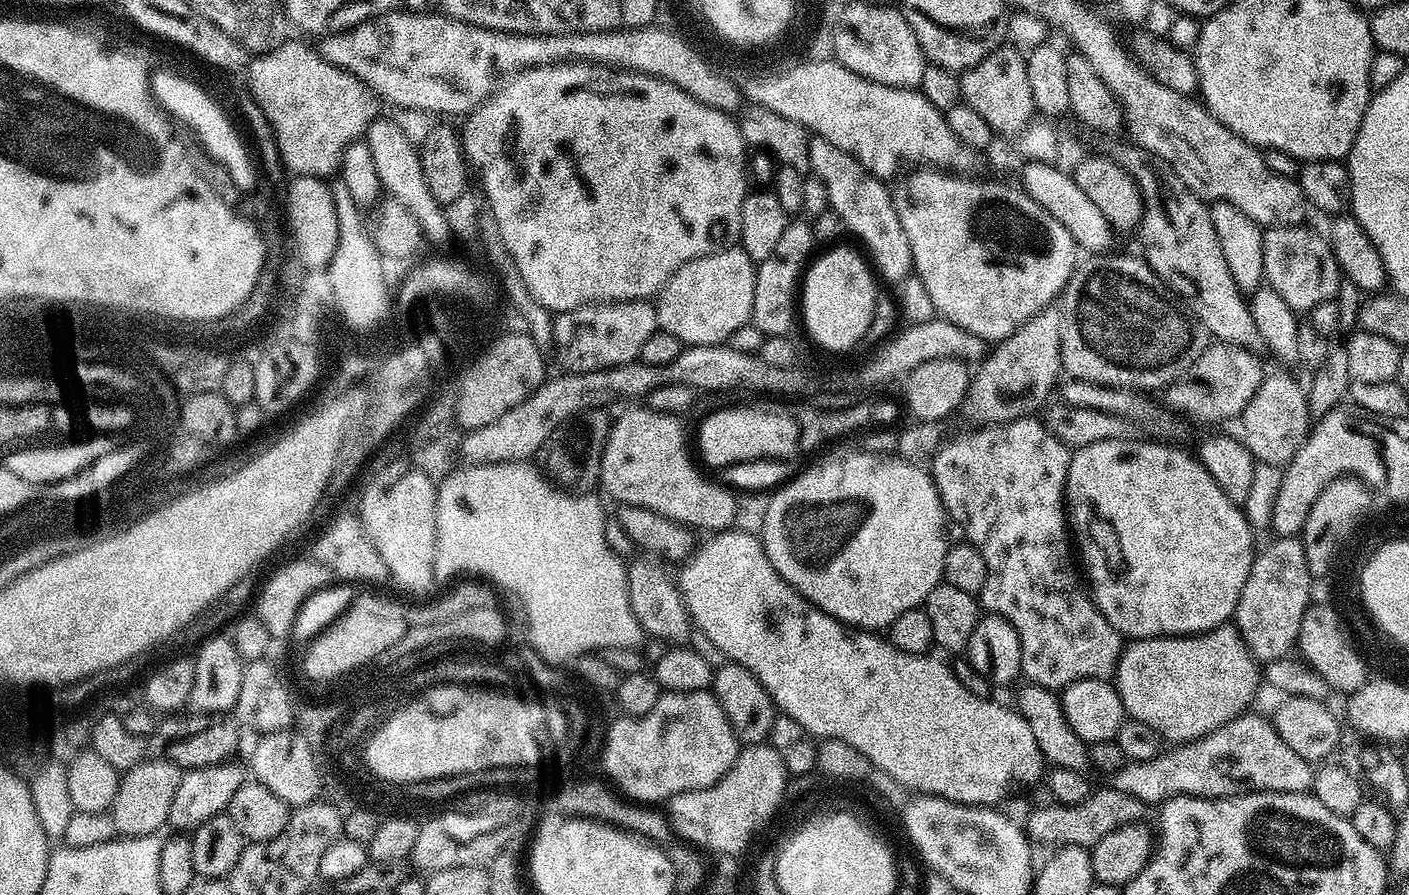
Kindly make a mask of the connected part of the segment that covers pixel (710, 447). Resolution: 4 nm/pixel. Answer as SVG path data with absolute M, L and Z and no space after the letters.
M720 408L712 412L700 424L700 456L712 468L727 470L736 464L752 460L791 461L795 452L801 451L799 422L795 415L771 412L768 408Z

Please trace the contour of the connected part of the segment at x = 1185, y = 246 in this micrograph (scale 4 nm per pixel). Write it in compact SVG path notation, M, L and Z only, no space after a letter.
M1128 144L1114 153L1114 159L1140 187L1145 207L1142 217L1144 252L1148 255L1149 269L1192 307L1191 315L1196 315L1217 336L1217 341L1255 349L1255 344L1261 343L1258 326L1254 326L1249 301L1234 282L1230 266L1226 266L1209 205L1189 188L1183 187L1171 168L1144 148Z

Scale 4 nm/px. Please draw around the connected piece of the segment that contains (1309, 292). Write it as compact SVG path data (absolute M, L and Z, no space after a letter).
M1308 226L1295 228L1269 228L1264 237L1264 280L1297 314L1308 314L1319 304L1337 299L1342 273L1333 247L1327 239L1315 236Z

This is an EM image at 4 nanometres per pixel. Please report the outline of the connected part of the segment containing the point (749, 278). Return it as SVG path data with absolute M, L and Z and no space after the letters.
M729 246L721 251L700 256L689 264L684 264L670 277L658 296L655 305L659 327L680 340L681 345L697 344L723 345L731 341L736 331L751 321L752 307L755 302L757 265L740 246Z

